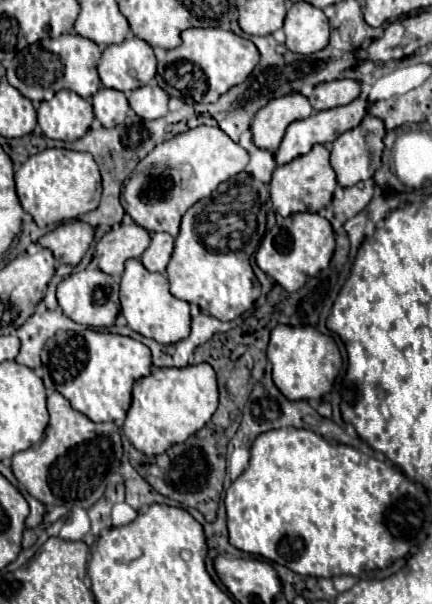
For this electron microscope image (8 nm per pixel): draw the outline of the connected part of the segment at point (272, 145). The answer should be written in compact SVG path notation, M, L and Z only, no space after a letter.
M297 92L269 100L253 116L253 122L251 122L253 142L259 148L275 152L281 144L285 128L295 120L303 120L303 118L311 116L311 112L313 112L313 108L309 104L309 100Z

